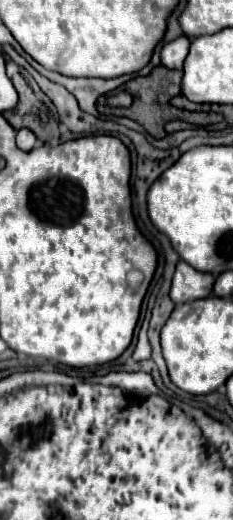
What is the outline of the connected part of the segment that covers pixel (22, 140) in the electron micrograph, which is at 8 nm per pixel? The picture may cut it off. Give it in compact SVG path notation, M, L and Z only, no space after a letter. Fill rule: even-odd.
M19 129L17 131L17 147L23 151L31 151L35 147L37 137L29 129Z

